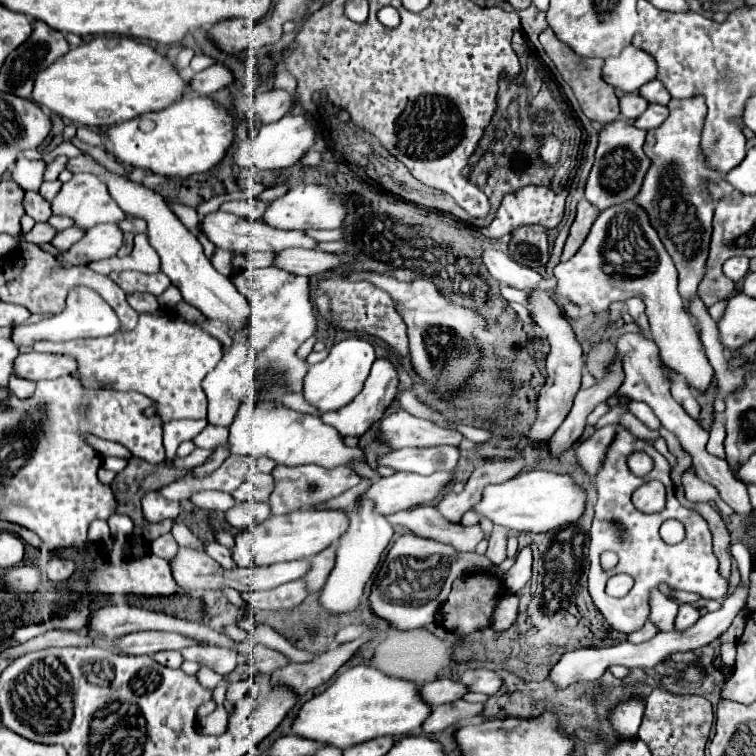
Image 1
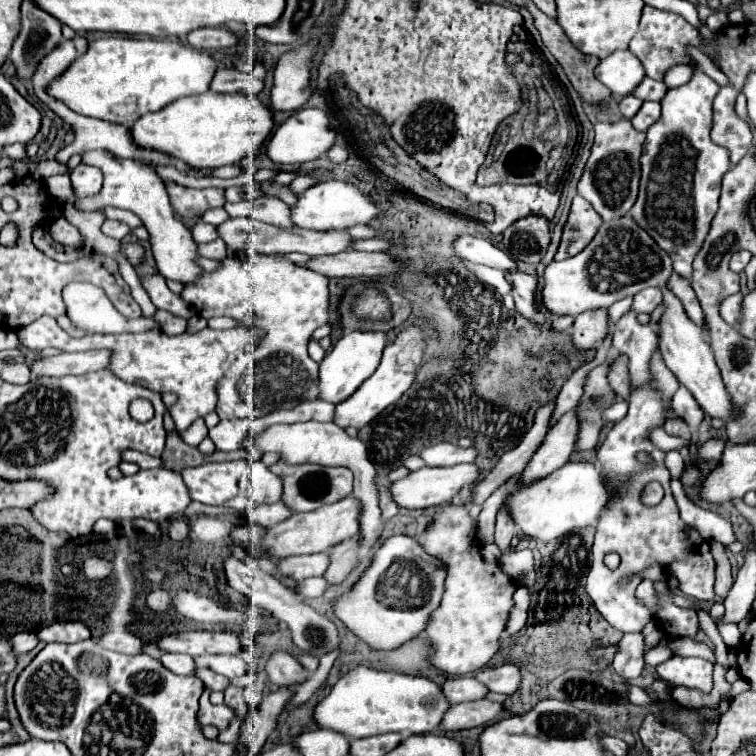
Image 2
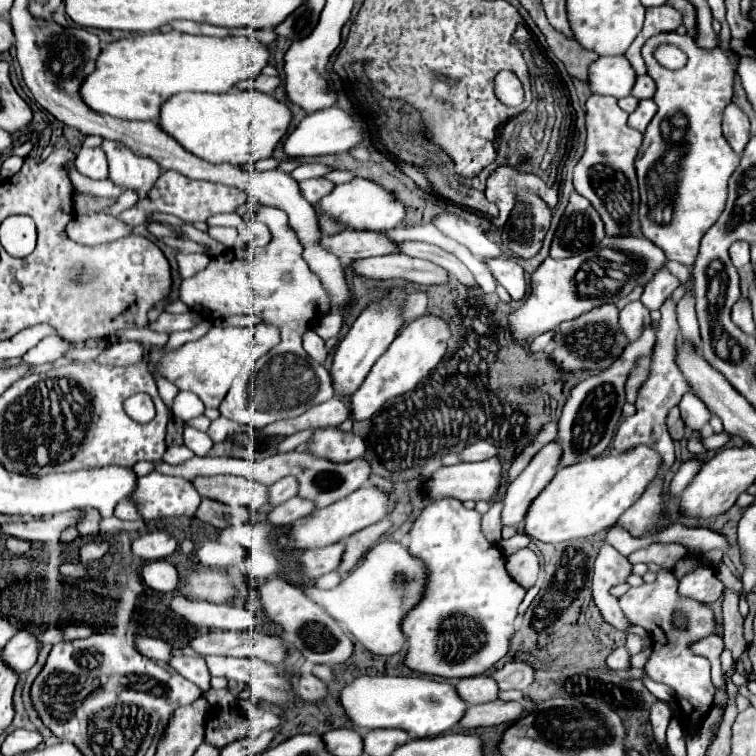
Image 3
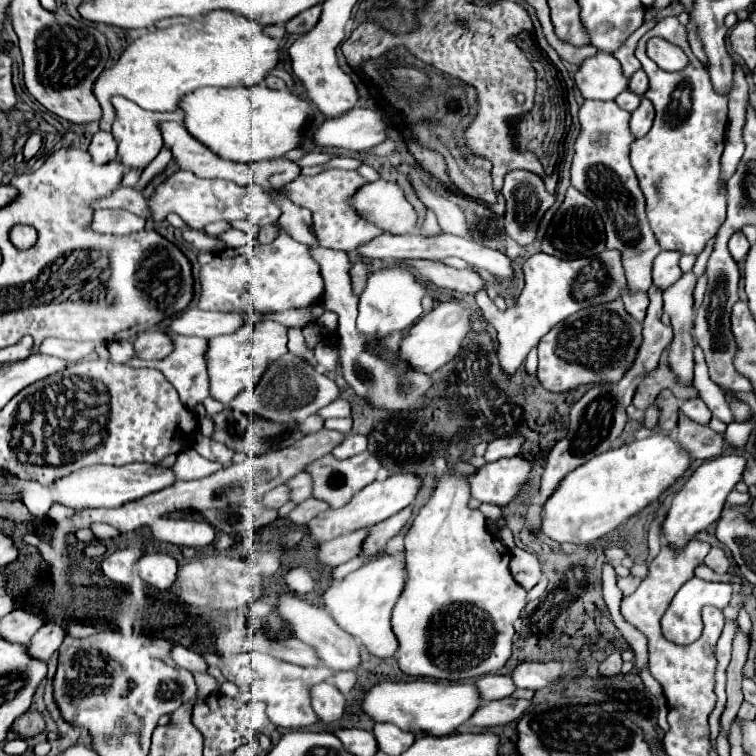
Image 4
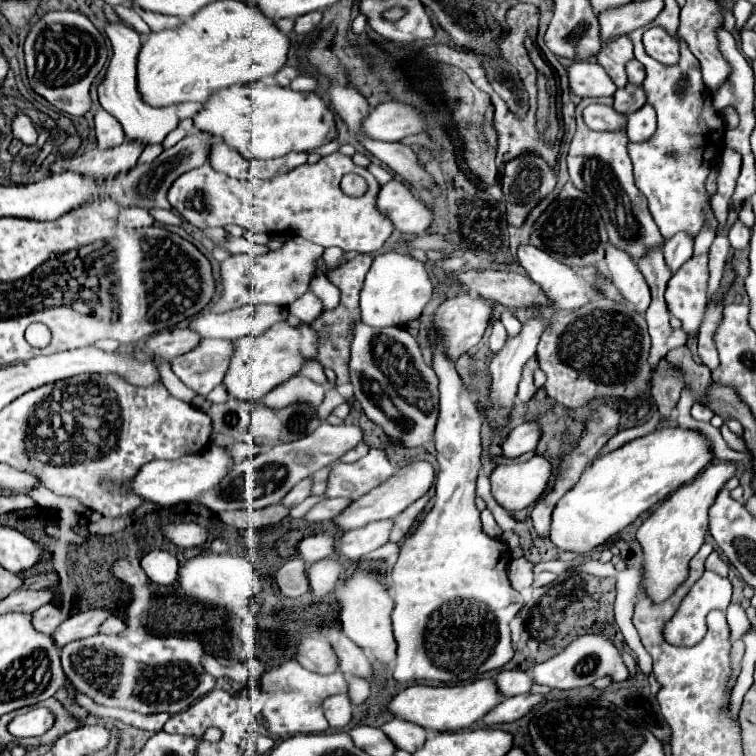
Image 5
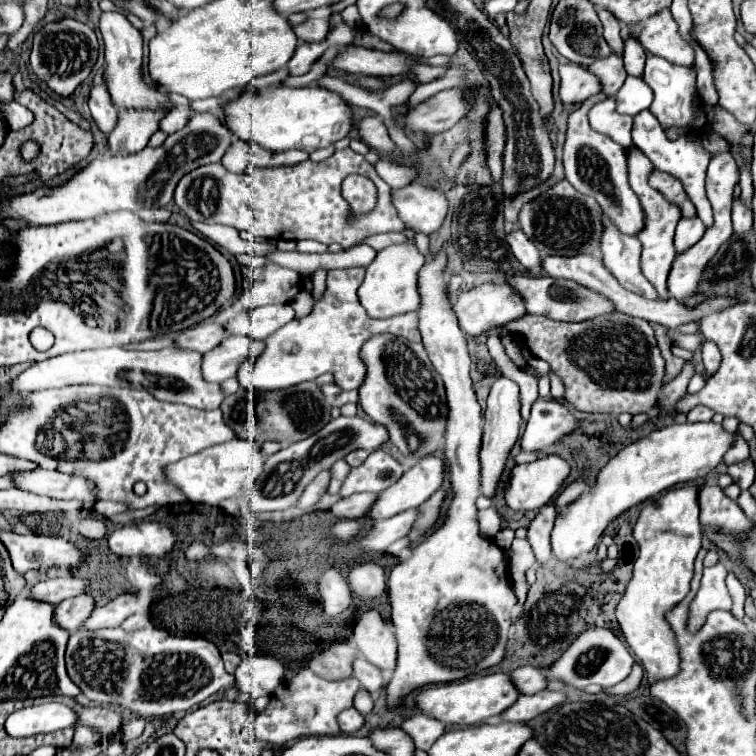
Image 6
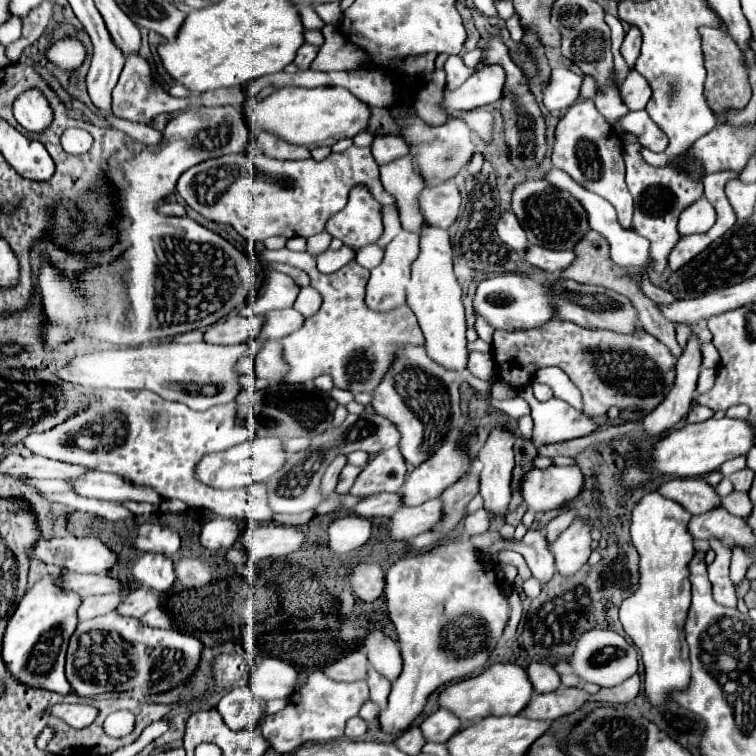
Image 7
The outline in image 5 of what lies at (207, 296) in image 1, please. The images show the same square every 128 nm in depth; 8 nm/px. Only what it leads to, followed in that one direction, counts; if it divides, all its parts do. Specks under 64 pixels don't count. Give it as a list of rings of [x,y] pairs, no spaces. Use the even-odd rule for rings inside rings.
[[[108,22],[104,30],[112,44],[112,58],[106,70],[106,78],[98,86],[98,98],[100,98],[102,108],[108,110],[112,116],[116,116],[116,120],[122,124],[126,138],[140,140],[140,144],[144,146],[162,142],[166,134],[174,130],[182,118],[190,118],[202,110],[202,104],[198,102],[182,102],[182,104],[172,104],[172,106],[146,104],[138,92],[138,80],[136,80],[136,62],[138,62],[138,52],[142,48],[140,34],[122,22]]]

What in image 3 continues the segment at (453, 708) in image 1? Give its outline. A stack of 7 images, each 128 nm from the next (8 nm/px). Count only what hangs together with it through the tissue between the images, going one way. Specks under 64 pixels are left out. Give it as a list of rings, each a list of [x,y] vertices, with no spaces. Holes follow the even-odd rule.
[[[492,700],[478,706],[468,706],[468,712],[460,720],[462,728],[480,728],[480,726],[498,726],[504,722],[516,722],[522,716],[524,706],[520,702]]]

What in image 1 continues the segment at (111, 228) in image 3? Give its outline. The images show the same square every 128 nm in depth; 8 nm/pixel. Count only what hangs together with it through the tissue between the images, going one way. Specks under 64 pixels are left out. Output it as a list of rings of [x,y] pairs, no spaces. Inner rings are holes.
[[[36,224],[36,226],[32,228],[32,232],[22,234],[22,236],[24,236],[24,240],[28,240],[28,242],[40,244],[40,242],[50,242],[56,234],[58,234],[58,230],[52,228],[50,224]]]

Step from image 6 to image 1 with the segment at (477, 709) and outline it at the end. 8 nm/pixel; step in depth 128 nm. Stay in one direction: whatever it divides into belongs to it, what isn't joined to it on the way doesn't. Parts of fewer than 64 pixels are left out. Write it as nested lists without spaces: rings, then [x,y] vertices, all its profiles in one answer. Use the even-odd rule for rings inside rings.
[[[354,666],[340,674],[322,694],[308,700],[292,724],[292,734],[328,742],[340,750],[378,736],[406,736],[418,732],[432,708],[420,696],[420,686],[410,680],[390,678],[372,666]]]

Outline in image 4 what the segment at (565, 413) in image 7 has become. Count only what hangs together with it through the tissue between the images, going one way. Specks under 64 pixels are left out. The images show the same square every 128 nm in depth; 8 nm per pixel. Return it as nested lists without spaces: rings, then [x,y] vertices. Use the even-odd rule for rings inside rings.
[[[514,434],[514,436],[508,436],[508,438],[498,438],[494,442],[490,442],[488,446],[488,452],[486,452],[486,460],[488,462],[494,462],[494,460],[500,460],[500,458],[512,458],[512,456],[518,456],[522,446],[524,446],[526,438],[522,434]]]

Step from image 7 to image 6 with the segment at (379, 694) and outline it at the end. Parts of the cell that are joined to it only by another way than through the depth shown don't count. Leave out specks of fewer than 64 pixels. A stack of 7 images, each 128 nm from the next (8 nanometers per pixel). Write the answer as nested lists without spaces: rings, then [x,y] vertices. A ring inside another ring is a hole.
[[[362,656],[356,658],[354,678],[358,678],[360,684],[362,684],[362,688],[368,690],[368,692],[380,692],[384,688],[384,676],[382,676],[382,672],[376,666],[368,664]]]

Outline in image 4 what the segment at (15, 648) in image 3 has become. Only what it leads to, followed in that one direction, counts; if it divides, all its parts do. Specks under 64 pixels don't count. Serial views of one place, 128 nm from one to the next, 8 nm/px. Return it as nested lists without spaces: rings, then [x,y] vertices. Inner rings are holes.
[[[50,622],[40,632],[36,632],[36,636],[28,642],[28,648],[32,648],[32,654],[40,656],[40,660],[48,660],[54,652],[58,652],[66,636],[68,632],[62,624]]]

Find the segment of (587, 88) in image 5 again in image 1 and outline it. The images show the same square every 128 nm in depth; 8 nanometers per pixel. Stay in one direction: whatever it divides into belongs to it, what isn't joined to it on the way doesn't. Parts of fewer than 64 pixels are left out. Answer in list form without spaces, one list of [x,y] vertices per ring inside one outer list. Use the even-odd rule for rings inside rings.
[[[634,46],[622,50],[622,54],[606,58],[602,78],[620,92],[636,92],[642,84],[656,78],[656,62]]]

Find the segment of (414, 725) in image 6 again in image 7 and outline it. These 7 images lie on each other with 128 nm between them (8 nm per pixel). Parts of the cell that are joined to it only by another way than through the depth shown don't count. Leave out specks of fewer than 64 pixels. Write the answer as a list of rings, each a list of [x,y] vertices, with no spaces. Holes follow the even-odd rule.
[[[440,708],[438,712],[430,714],[422,724],[420,724],[424,736],[428,742],[448,742],[460,728],[462,722],[456,714],[452,714],[446,708]]]

